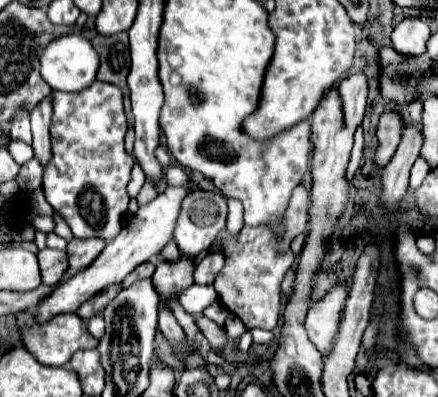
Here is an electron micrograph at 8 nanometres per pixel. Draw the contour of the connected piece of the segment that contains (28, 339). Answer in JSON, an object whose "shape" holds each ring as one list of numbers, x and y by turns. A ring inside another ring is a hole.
{"shape":[[18,311,16,313,16,327,20,331,20,339,26,347,26,351,30,351,34,355,34,359,40,361,42,365,62,367,68,363,68,359,72,357,74,351,94,349,98,345,98,339,94,339,88,333,84,319,80,319,76,313,60,313,58,317,52,317,50,321,40,323,40,321,36,321,36,315,32,311]]}

